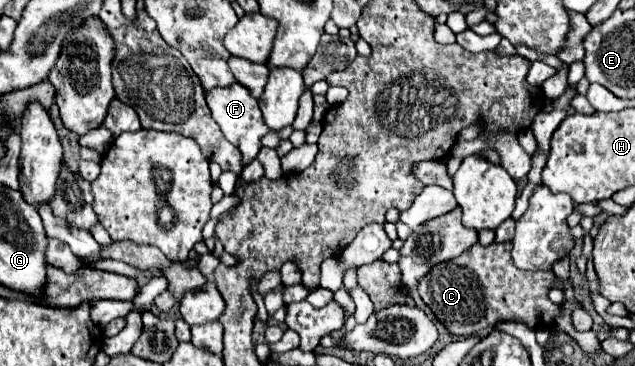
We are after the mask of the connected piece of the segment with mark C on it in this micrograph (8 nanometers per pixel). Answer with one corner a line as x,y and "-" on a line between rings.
476,242
470,250
450,262
440,262
422,278
418,292
450,334
472,336
498,322
520,322
532,330
554,328
554,322
562,312
560,304
554,304
548,298
556,274
552,270
520,270
514,266
510,252
512,242
494,242
490,246

